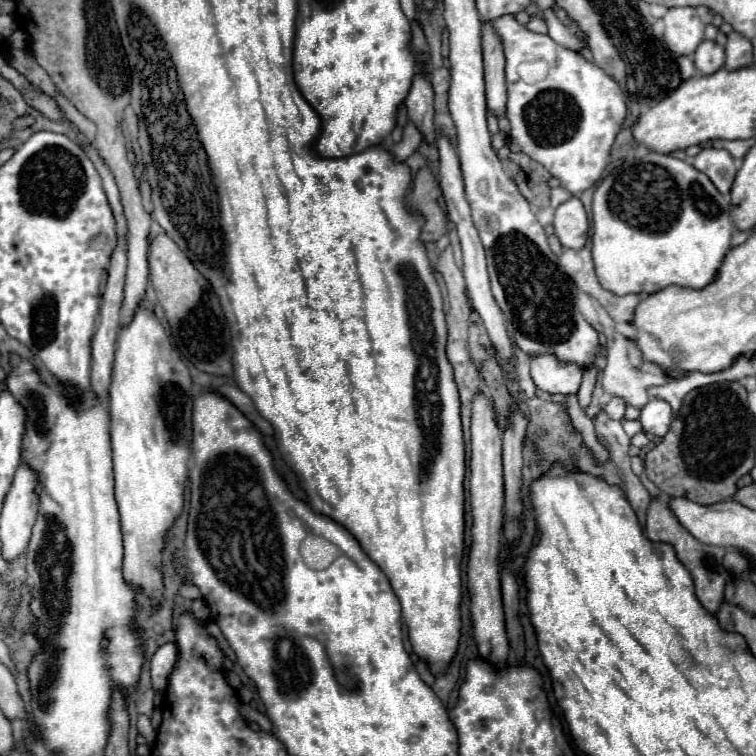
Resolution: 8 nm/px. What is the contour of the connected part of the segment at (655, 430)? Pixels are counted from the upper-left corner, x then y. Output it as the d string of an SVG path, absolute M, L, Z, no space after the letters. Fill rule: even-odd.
M652 398L642 410L640 410L640 424L644 432L654 436L664 436L672 422L672 408L668 402L660 398Z

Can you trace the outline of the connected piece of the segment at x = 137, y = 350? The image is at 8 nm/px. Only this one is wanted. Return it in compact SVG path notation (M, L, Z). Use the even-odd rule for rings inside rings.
M146 302L138 304L138 310L134 312L134 318L130 324L120 328L118 334L118 346L116 346L116 360L114 360L114 370L112 370L112 384L110 384L110 402L108 402L108 410L110 410L110 436L112 436L112 462L114 462L114 492L116 492L116 502L118 502L118 510L120 510L120 522L122 522L122 534L124 534L124 576L128 584L140 586L142 590L146 590L154 600L158 600L162 596L162 574L158 570L160 566L160 552L164 546L164 536L166 530L172 526L174 518L182 512L182 502L184 502L184 484L188 478L188 460L190 460L190 440L192 440L192 426L190 426L190 412L192 412L192 380L190 380L190 372L186 368L186 364L180 360L178 354L172 352L172 346L168 342L168 336L164 332L164 326L160 324L160 320L156 318L156 314L152 312L152 308Z

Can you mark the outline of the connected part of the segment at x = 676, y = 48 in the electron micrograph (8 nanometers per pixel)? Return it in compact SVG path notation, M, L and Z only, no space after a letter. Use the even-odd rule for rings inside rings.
M668 8L664 14L664 40L674 56L692 54L704 40L704 24L694 8Z

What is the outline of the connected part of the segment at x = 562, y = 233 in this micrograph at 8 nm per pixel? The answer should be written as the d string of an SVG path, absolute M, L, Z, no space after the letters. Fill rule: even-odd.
M572 196L554 212L554 230L564 248L582 248L588 240L588 218L582 202Z

